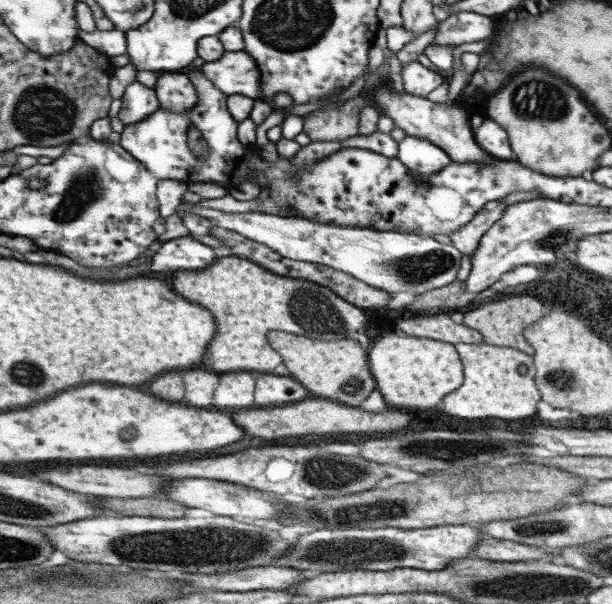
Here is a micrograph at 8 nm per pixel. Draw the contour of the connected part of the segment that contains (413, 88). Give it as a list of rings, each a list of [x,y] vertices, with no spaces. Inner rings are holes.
[[[417,60],[404,63],[400,76],[405,93],[424,98],[441,84],[446,77],[445,74],[438,70],[433,71],[424,67]]]

